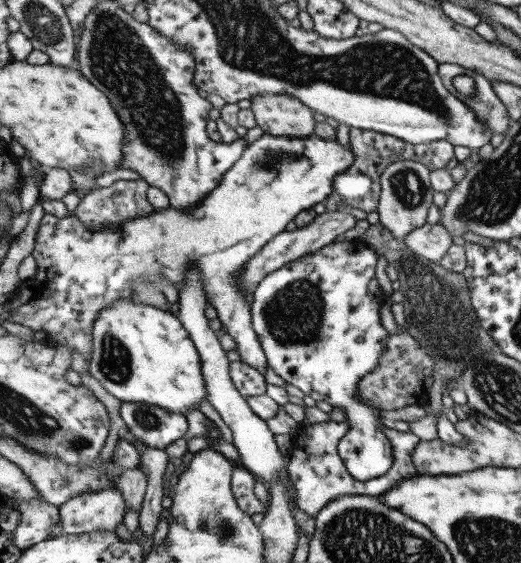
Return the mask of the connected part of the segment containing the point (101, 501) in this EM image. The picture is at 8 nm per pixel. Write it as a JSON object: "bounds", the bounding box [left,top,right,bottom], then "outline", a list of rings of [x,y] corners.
{"bounds":[60,486,127,533],"outline":[[[116,486],[74,497],[68,504],[60,506],[63,533],[114,533],[124,523],[127,507]]]}

